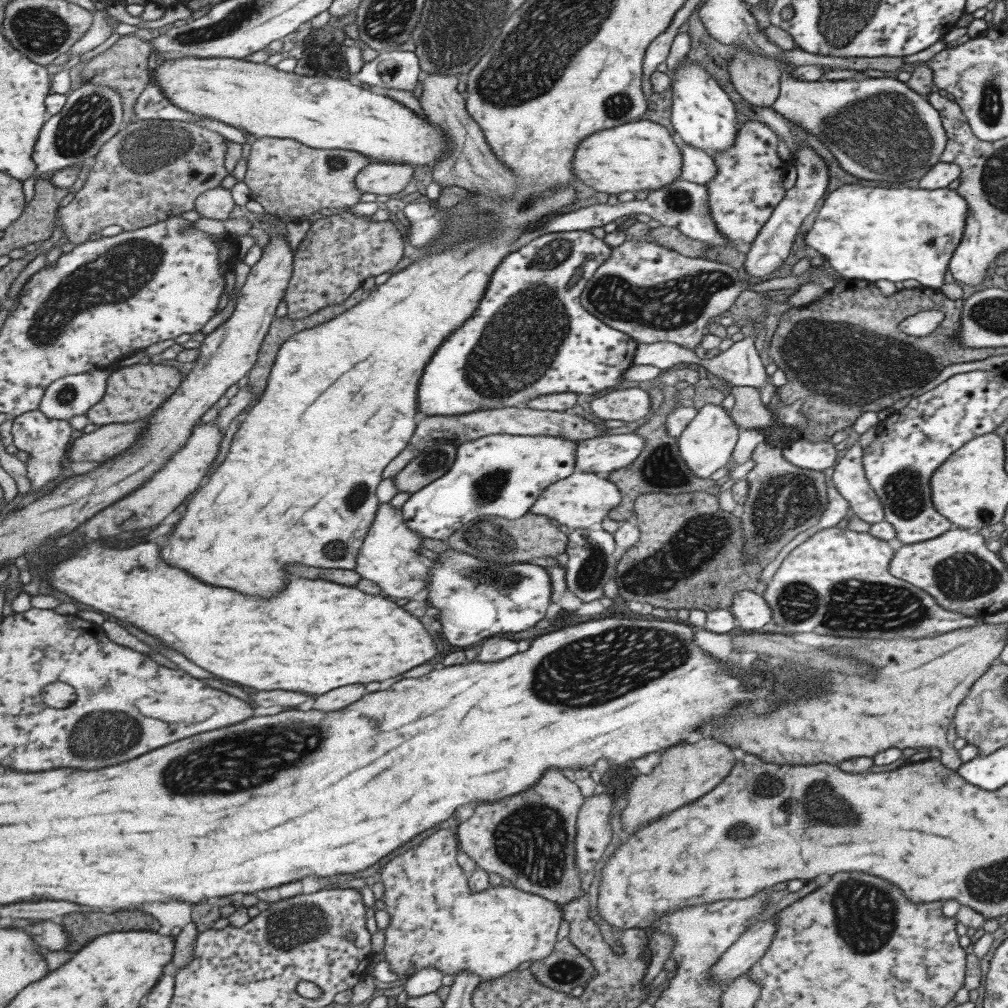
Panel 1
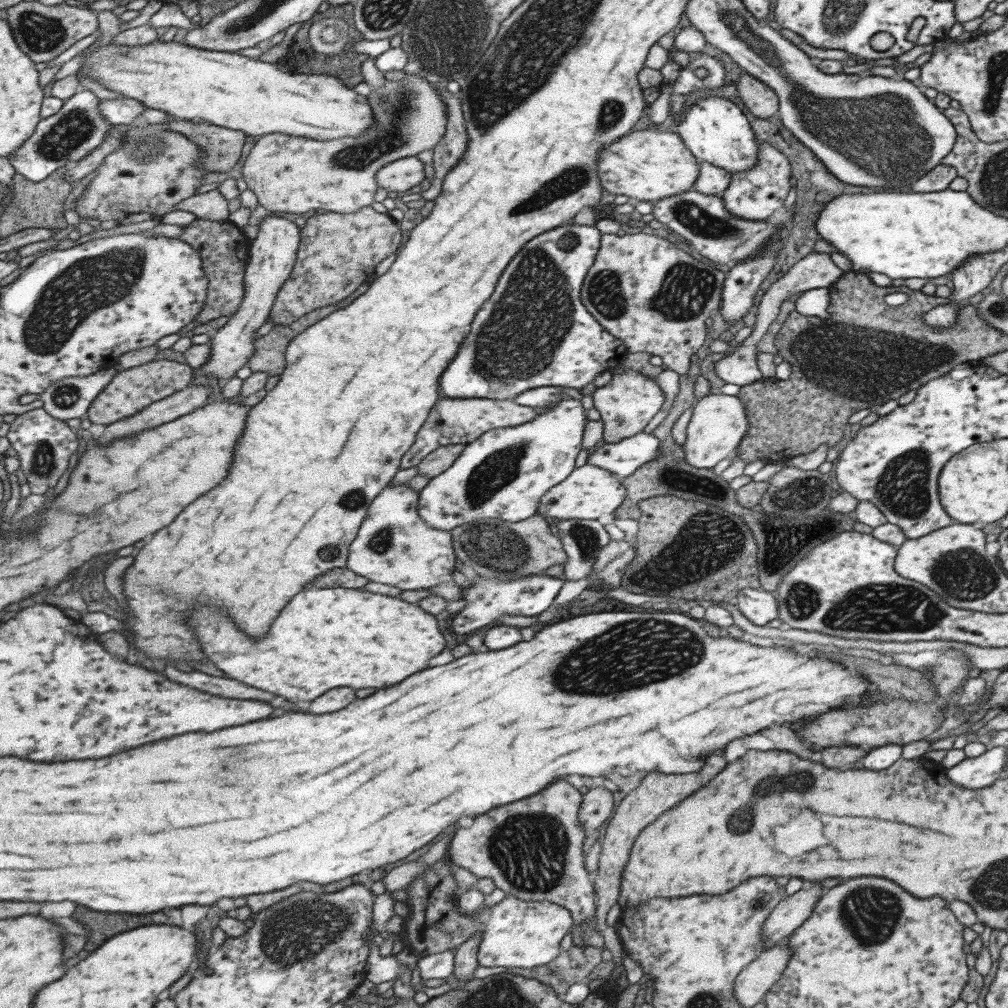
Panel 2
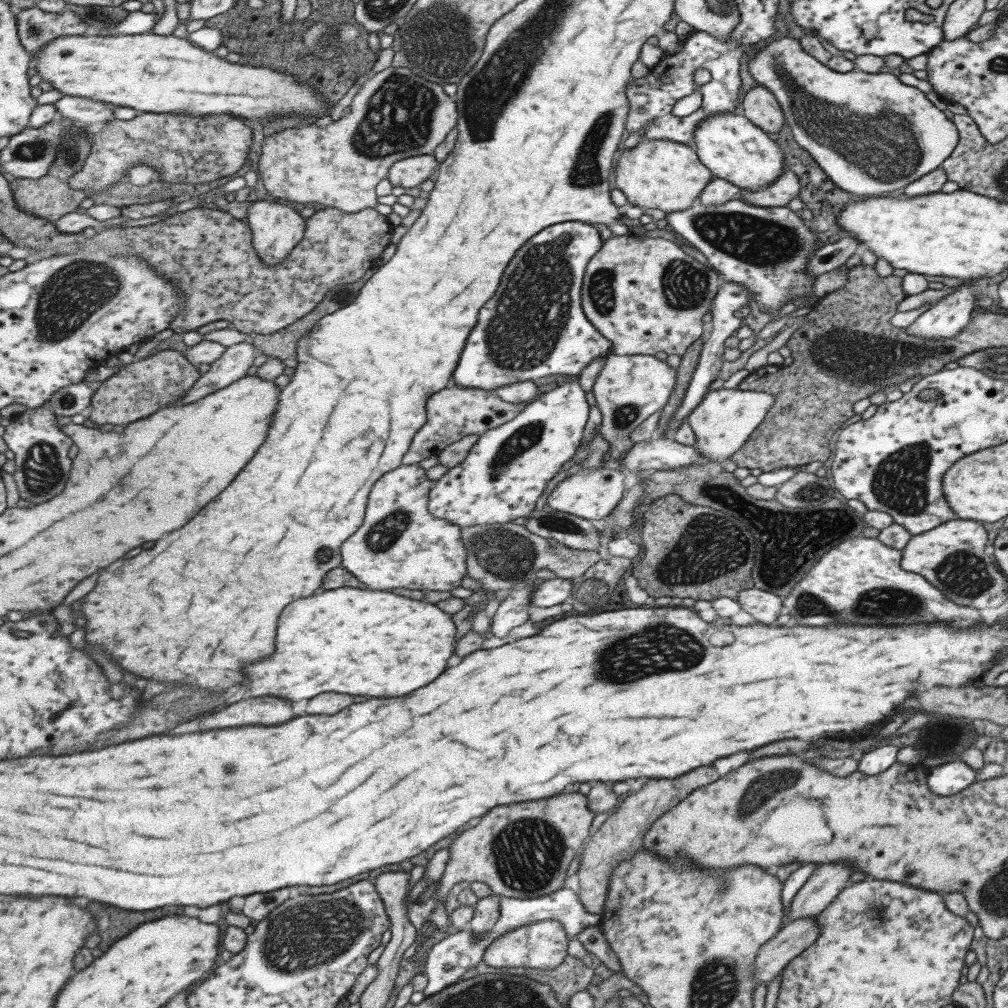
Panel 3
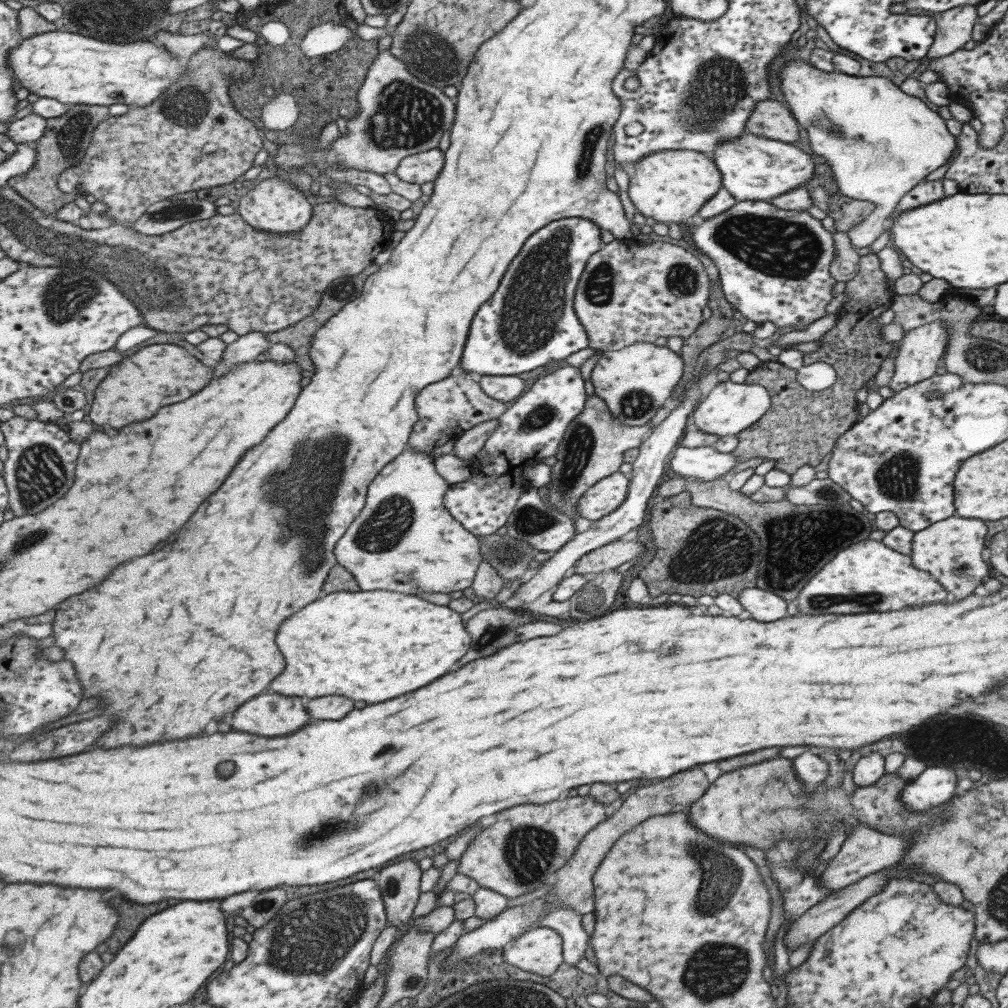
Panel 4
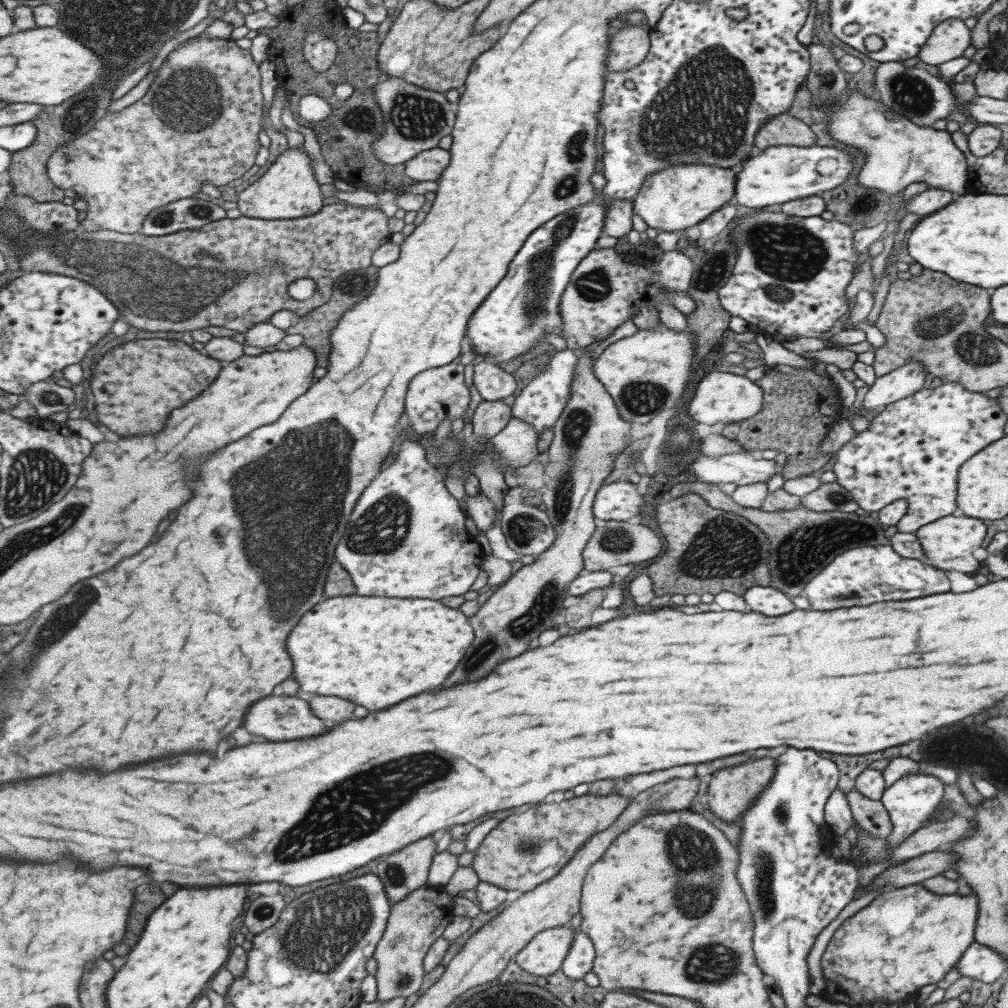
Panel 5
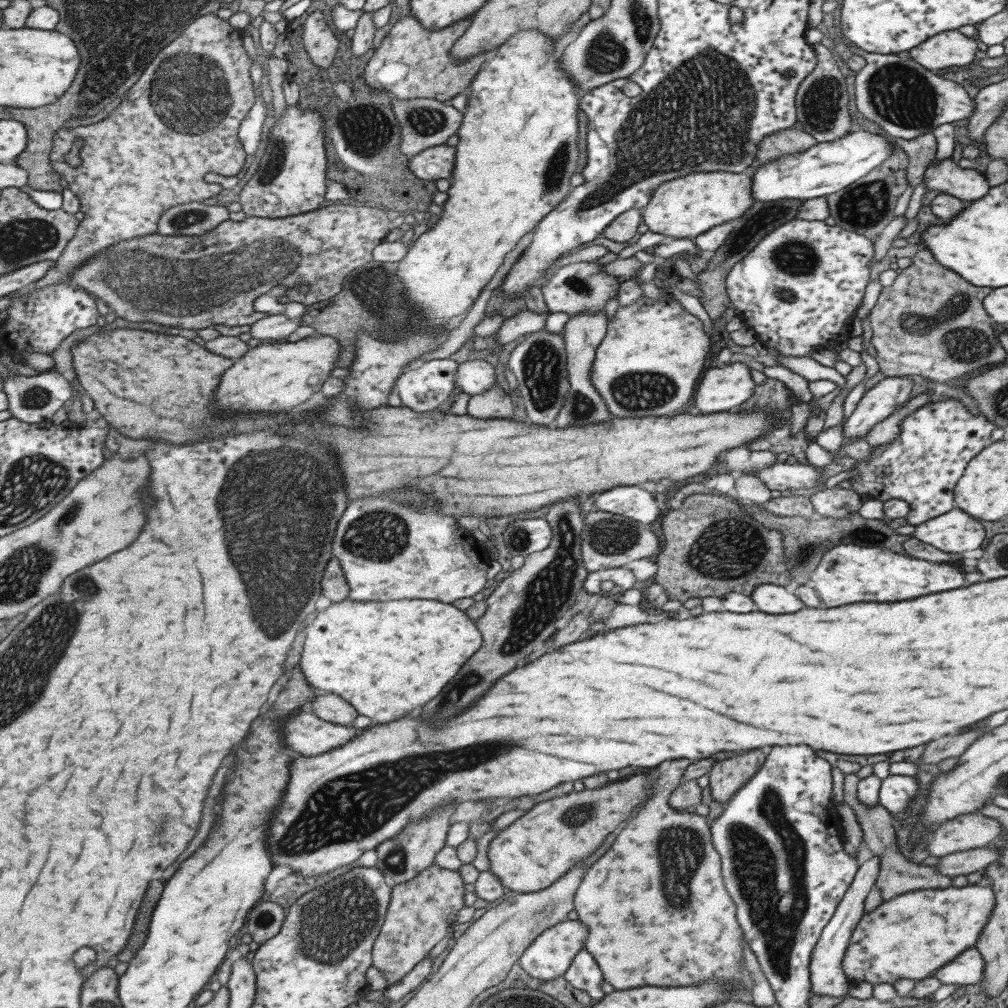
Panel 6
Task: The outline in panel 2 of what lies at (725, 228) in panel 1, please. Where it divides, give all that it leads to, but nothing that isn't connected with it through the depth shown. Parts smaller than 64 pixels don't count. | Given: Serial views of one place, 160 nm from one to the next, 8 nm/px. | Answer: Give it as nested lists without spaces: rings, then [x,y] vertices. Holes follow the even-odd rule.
[[[765,140],[757,141],[758,161],[749,170],[729,173],[729,187],[721,194],[721,202],[731,216],[741,220],[765,221],[776,209],[783,206],[789,192],[792,170],[789,160],[777,148]]]

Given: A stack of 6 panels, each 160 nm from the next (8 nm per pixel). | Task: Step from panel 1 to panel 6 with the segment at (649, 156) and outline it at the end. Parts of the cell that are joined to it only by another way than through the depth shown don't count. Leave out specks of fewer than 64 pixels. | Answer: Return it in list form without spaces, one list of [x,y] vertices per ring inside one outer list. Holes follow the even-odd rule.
[[[692,172],[673,180],[661,183],[653,190],[649,202],[641,208],[641,222],[649,231],[665,237],[695,238],[707,233],[713,227],[719,227],[723,223],[729,223],[743,216],[751,206],[751,182],[752,178],[743,173],[733,172]]]

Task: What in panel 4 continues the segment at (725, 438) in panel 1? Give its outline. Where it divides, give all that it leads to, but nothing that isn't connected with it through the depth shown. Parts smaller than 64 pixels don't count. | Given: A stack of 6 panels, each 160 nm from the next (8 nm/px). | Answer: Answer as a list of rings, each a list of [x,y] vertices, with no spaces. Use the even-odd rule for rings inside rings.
[[[728,379],[716,383],[707,396],[699,400],[691,411],[691,418],[693,418],[693,424],[701,432],[715,435],[717,438],[727,436],[727,434],[736,435],[759,420],[770,404],[770,396],[763,386],[745,382],[737,384]]]

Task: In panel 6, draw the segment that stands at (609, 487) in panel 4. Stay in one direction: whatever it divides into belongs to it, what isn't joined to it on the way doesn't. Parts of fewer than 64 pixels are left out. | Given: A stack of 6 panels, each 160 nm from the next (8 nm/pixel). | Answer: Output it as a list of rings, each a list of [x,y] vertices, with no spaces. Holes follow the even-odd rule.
[[[617,486],[609,492],[601,492],[593,506],[593,510],[620,514],[644,525],[662,515],[653,494],[637,486]]]

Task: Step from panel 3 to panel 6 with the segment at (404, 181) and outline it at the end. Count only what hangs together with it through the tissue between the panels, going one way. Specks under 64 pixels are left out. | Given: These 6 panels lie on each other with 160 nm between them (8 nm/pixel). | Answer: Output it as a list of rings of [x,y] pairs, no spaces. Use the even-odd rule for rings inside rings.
[[[445,143],[419,151],[408,158],[408,170],[418,179],[449,179],[454,167],[454,147]]]

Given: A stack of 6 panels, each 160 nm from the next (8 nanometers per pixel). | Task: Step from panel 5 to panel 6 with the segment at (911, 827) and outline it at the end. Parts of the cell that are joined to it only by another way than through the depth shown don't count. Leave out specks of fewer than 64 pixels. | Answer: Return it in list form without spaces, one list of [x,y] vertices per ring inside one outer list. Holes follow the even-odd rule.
[[[889,775],[880,780],[878,804],[901,822],[909,803],[919,794],[915,779],[910,776]],[[873,856],[858,866],[851,884],[847,887],[845,894],[837,903],[834,913],[827,921],[827,924],[821,929],[819,939],[813,951],[811,951],[808,964],[808,977],[812,994],[836,997],[847,993],[849,987],[848,978],[842,971],[841,961],[845,949],[849,945],[851,931],[855,928],[855,925],[863,914],[863,900],[865,900],[865,896],[867,896],[867,893],[875,884],[879,865],[878,856]]]

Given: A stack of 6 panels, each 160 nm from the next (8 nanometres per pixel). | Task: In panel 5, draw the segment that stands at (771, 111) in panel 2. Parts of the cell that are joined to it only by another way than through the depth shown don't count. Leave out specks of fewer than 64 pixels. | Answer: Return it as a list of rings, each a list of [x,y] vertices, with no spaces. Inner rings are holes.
[[[787,113],[766,120],[754,136],[755,151],[765,150],[771,146],[806,147],[814,142],[815,135],[809,126]]]

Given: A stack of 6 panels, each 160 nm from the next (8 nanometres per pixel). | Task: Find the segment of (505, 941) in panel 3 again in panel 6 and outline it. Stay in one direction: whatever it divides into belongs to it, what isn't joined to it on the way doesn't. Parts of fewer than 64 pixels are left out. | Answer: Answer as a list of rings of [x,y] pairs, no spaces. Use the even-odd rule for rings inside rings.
[[[565,919],[559,924],[547,927],[531,944],[525,948],[523,954],[518,958],[517,965],[526,972],[528,976],[537,980],[551,980],[557,976],[563,976],[566,968],[573,962],[575,955],[584,949],[587,939],[587,926],[581,921]]]

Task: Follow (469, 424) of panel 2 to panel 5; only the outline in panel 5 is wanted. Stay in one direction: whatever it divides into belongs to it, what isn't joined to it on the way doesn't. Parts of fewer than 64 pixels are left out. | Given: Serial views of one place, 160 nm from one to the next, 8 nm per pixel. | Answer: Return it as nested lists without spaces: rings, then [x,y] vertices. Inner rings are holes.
[[[453,360],[449,364],[424,370],[408,380],[403,405],[413,436],[433,436],[436,426],[443,418],[448,418],[450,421],[462,418],[469,404],[469,391],[463,383],[463,367],[459,361]]]

